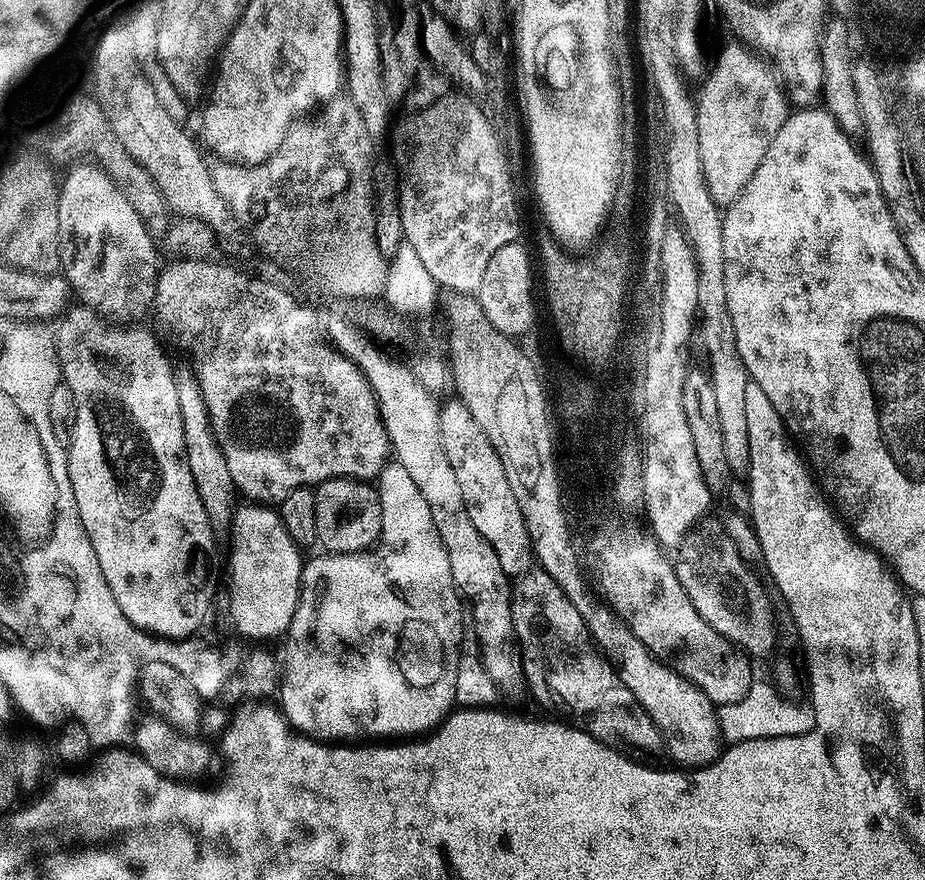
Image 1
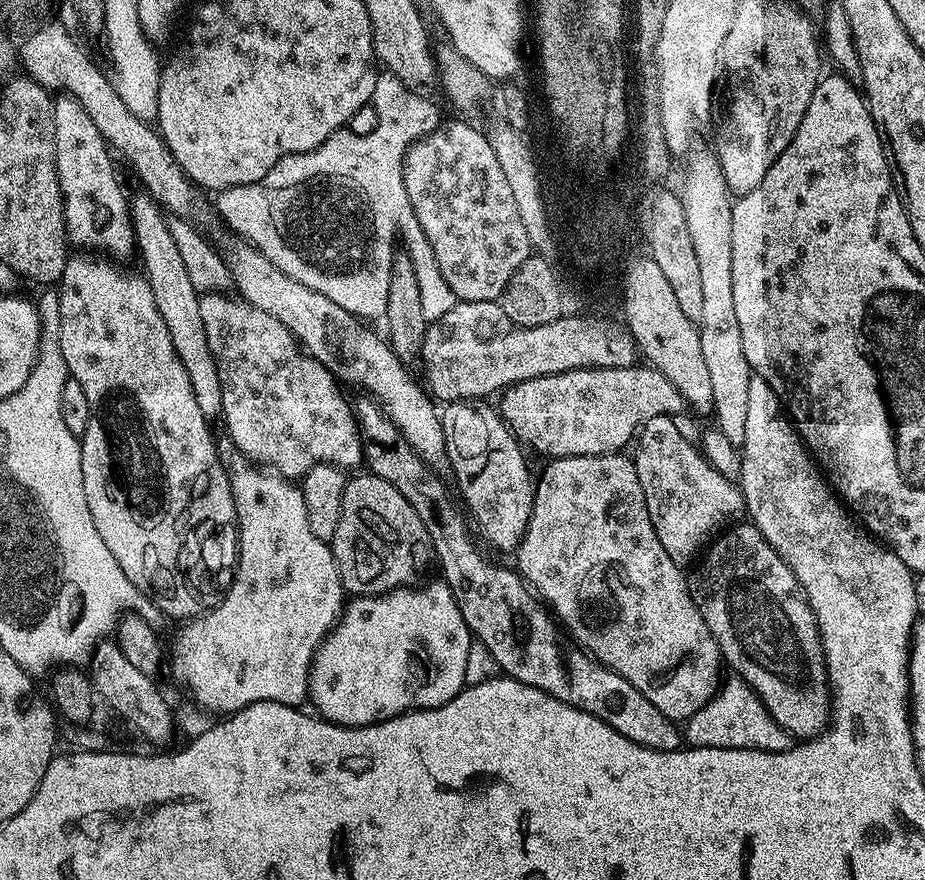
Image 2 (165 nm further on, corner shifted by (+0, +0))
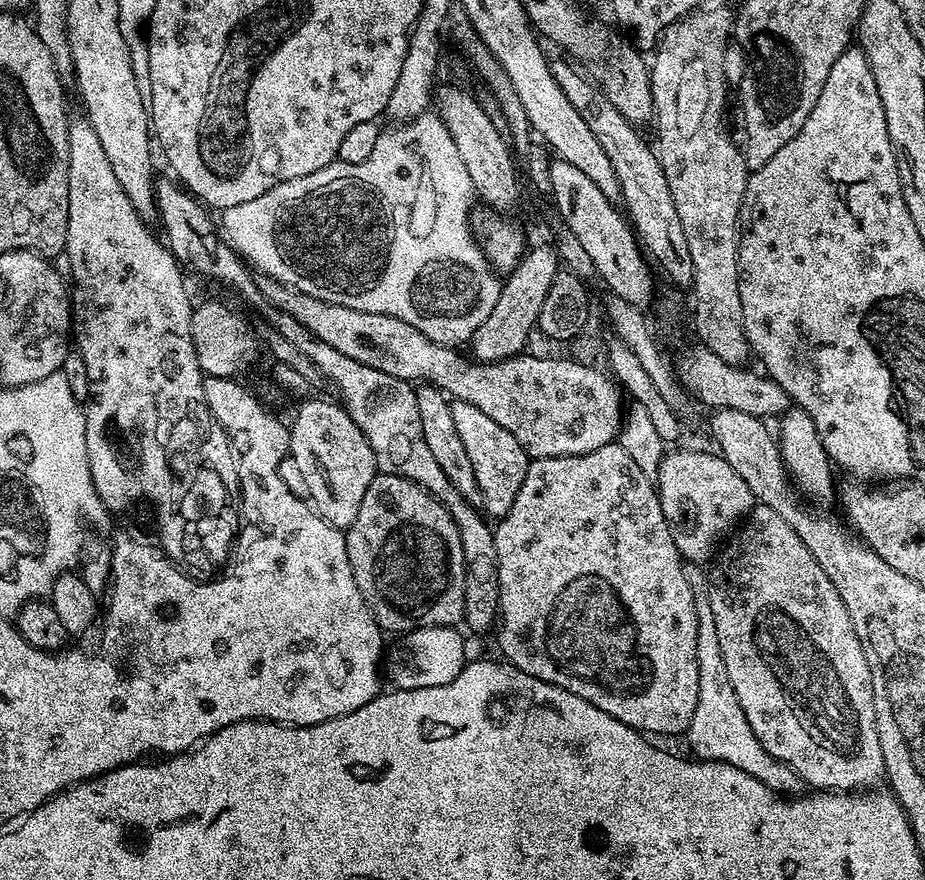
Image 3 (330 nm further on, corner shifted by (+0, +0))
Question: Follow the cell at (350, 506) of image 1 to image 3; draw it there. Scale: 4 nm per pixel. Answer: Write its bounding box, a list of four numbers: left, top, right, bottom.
[344,472,464,634]

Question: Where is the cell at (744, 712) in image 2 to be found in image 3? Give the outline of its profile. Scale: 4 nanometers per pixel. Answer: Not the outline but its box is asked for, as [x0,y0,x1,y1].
[686,604,806,798]

